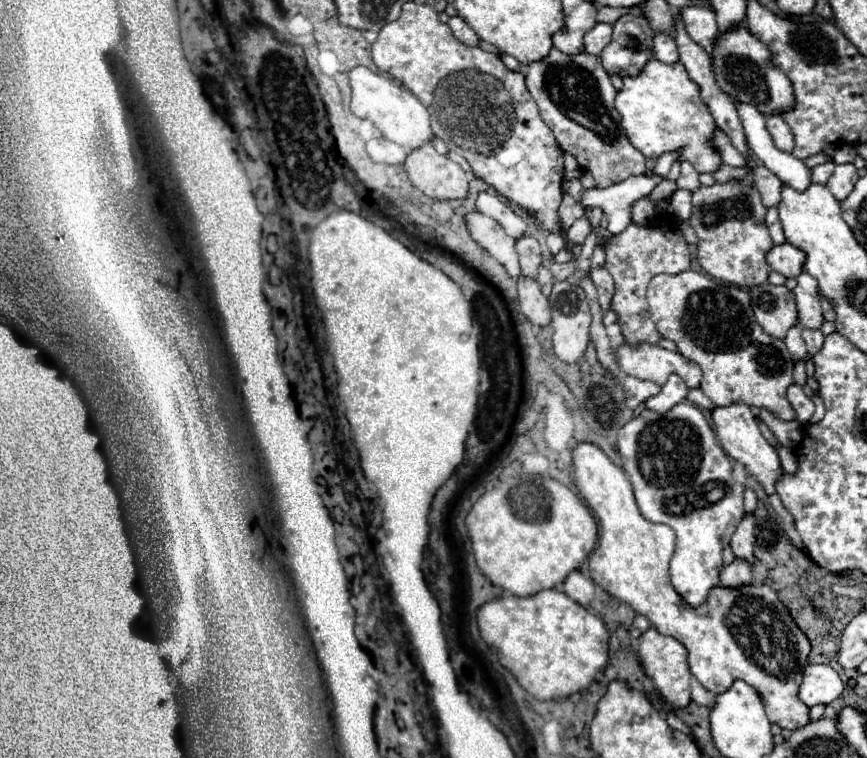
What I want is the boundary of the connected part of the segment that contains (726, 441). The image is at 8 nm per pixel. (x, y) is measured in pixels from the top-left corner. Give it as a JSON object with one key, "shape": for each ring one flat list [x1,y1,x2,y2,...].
{"shape":[[734,402,730,406,714,406,710,410,710,416,712,416,712,424,714,424,714,434,716,434,718,442,722,444,724,452,730,458,738,460,740,464,744,464,744,468,750,474,754,474,754,478,762,484,766,494,776,492,774,484,776,484,776,478,780,478,780,474,782,474,782,464,778,460,778,454,770,446,770,442,762,436,750,408,746,404,740,404,740,402]]}

